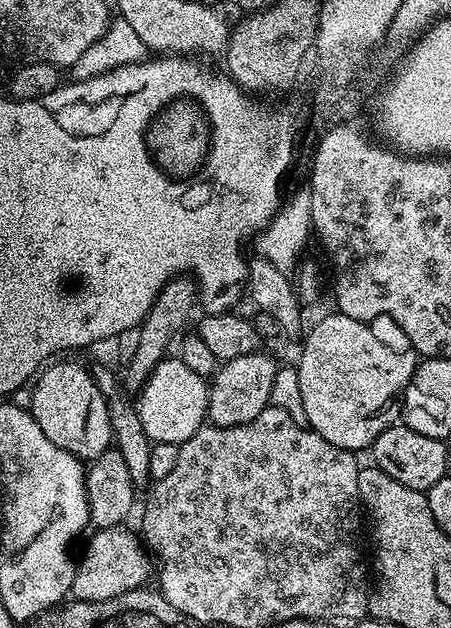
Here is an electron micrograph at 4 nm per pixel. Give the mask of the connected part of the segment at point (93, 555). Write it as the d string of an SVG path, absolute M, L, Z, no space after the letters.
M119 526L116 528L100 528L93 534L94 537L86 544L86 553L82 560L77 561L74 581L70 587L73 599L87 600L88 602L100 602L108 598L116 598L125 592L131 592L137 588L143 587L152 576L152 556L145 543L140 539L137 531L129 532L129 527Z

